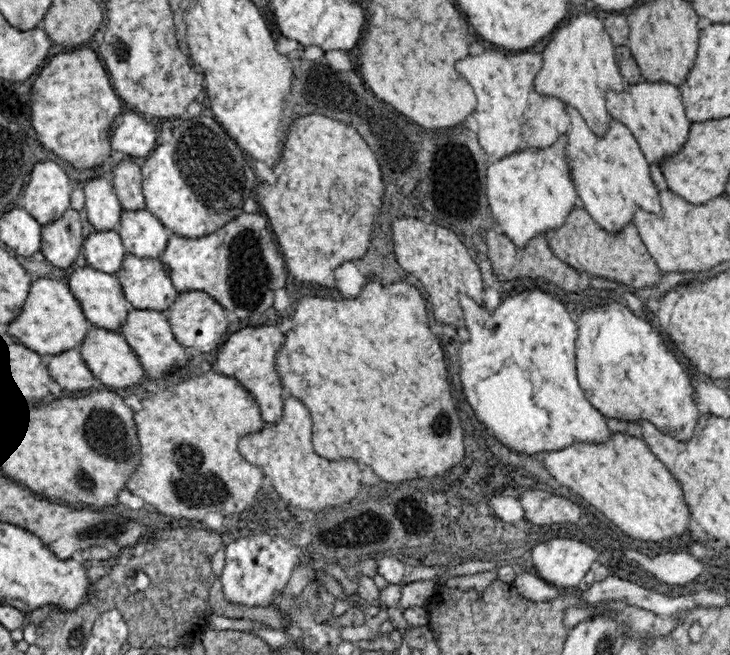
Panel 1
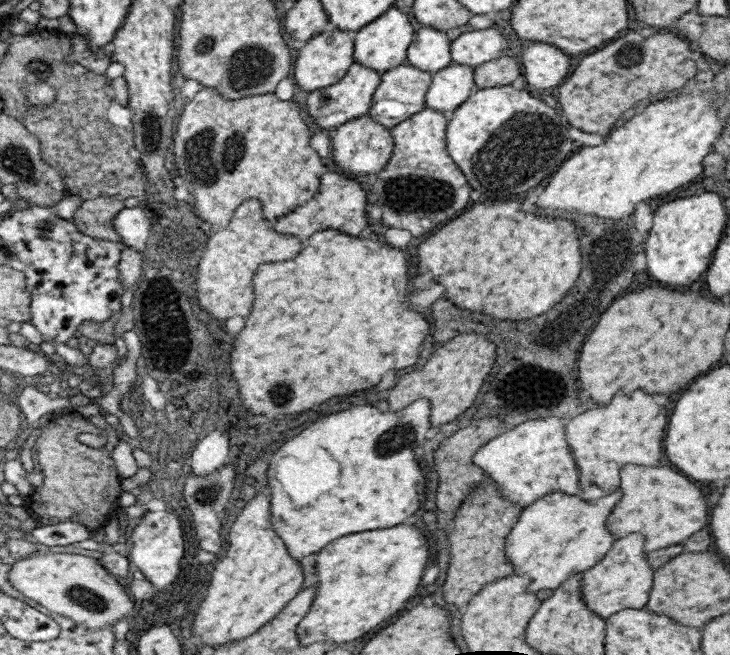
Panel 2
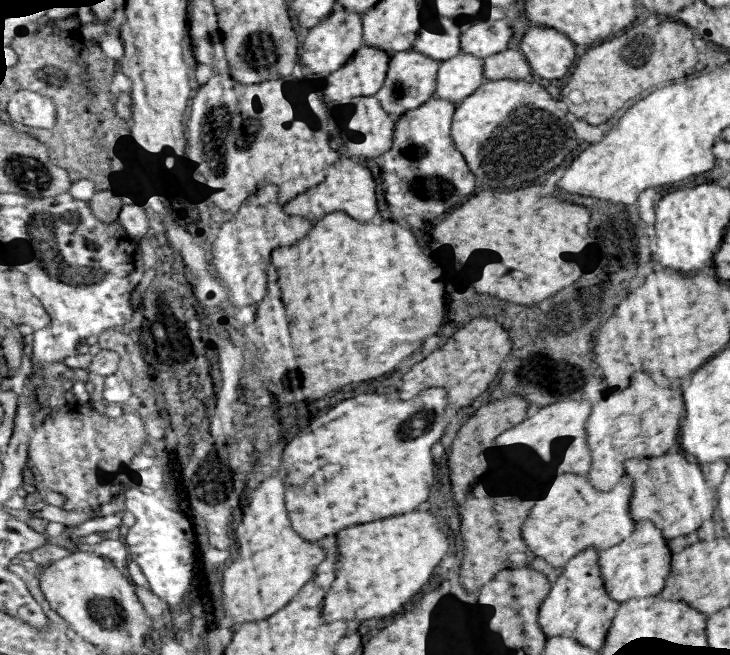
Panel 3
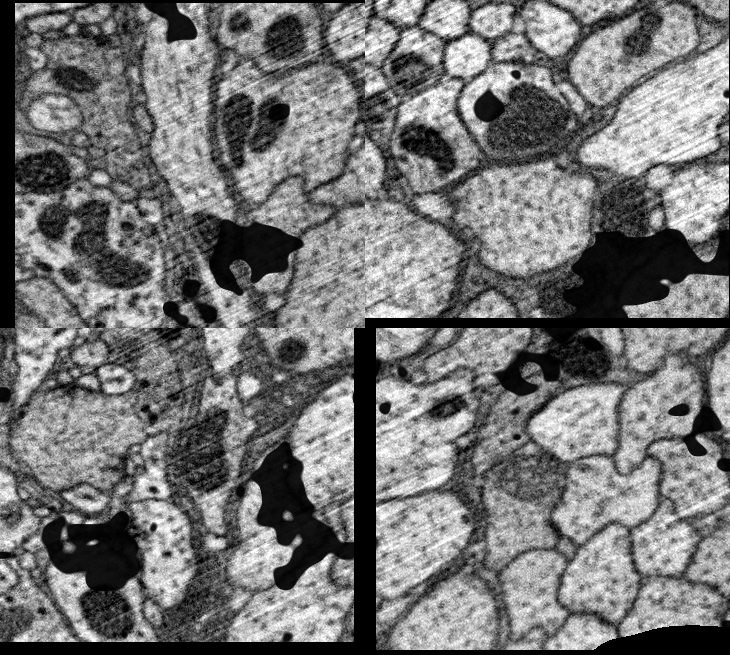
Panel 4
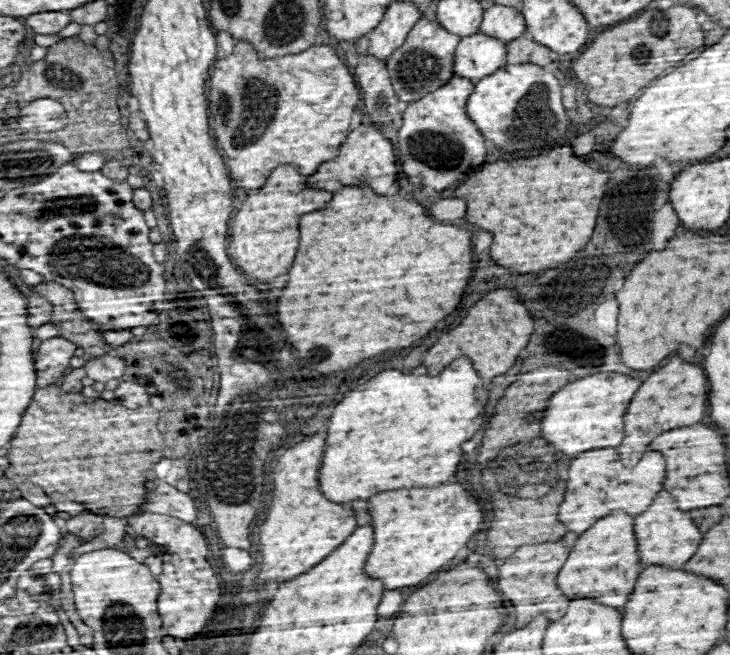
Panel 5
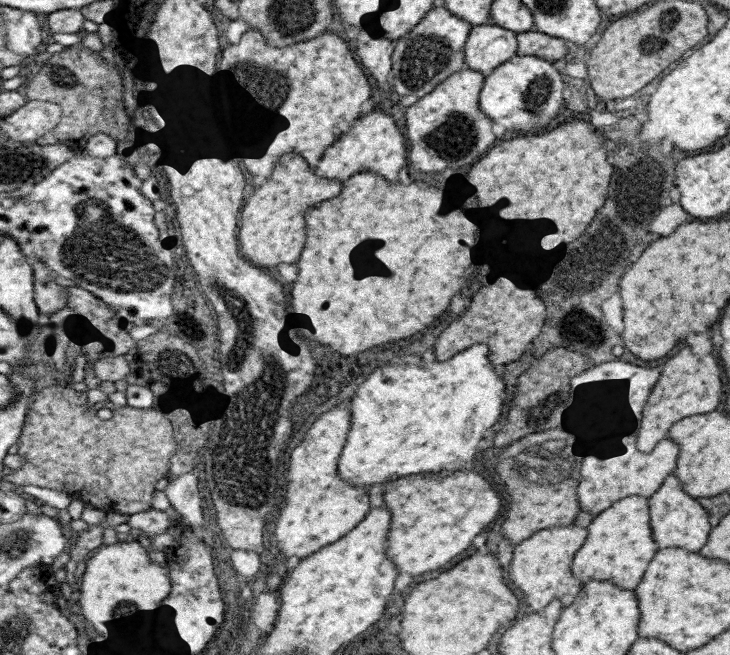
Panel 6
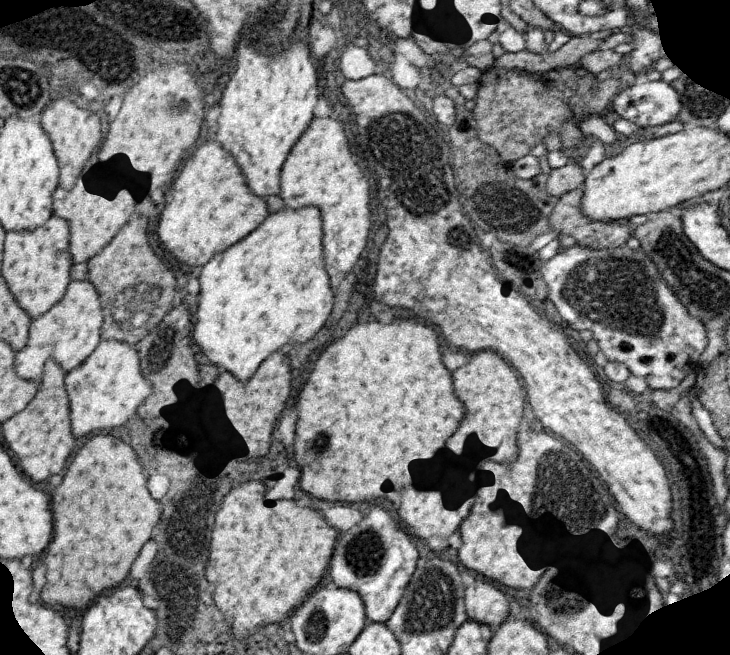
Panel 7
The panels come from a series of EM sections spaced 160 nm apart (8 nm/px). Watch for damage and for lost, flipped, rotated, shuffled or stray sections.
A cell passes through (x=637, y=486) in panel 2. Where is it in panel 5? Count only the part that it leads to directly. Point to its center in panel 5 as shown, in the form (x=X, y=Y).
(x=696, y=475)

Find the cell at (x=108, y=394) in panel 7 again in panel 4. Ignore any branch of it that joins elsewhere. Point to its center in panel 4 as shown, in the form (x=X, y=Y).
(x=582, y=421)

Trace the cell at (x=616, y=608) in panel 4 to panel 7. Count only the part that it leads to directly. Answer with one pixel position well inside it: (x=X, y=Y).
(x=36, y=267)

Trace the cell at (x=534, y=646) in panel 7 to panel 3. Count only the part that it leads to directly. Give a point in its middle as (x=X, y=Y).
(x=328, y=47)

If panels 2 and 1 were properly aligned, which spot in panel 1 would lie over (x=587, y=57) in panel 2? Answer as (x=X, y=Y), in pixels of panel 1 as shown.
(x=114, y=84)

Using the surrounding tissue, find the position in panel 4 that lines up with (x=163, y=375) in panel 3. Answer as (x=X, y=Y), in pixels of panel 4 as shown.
(x=151, y=362)

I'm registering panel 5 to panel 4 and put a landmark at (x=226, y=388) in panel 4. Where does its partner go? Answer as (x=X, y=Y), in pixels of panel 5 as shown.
(x=238, y=401)

